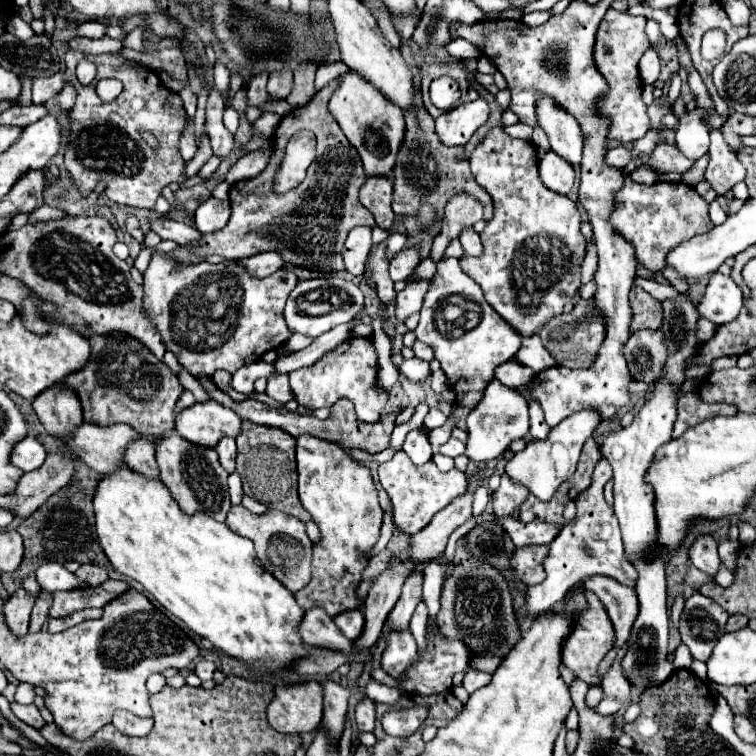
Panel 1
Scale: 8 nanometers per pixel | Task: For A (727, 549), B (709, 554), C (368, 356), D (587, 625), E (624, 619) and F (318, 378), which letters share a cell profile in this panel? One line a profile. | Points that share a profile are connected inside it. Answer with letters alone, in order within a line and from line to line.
A
B
C F
D
E

